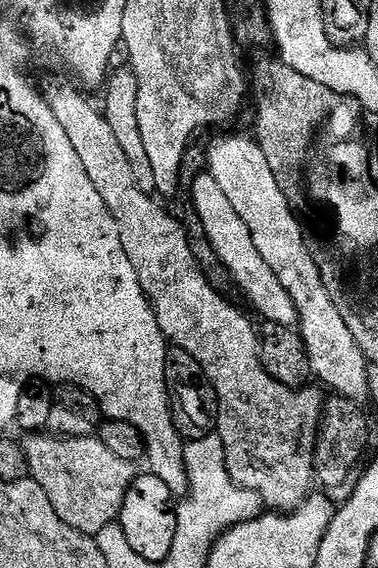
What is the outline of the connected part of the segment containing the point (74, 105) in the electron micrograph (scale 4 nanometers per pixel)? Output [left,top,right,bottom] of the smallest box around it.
[43,84,325,514]

